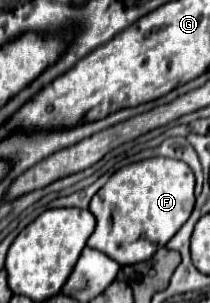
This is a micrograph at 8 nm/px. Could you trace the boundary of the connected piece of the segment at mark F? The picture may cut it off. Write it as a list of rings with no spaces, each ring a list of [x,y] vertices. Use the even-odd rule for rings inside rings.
[[[148,158],[114,172],[92,196],[90,212],[96,216],[96,230],[88,246],[108,254],[120,266],[144,262],[182,228],[194,208],[194,172],[182,160]]]

